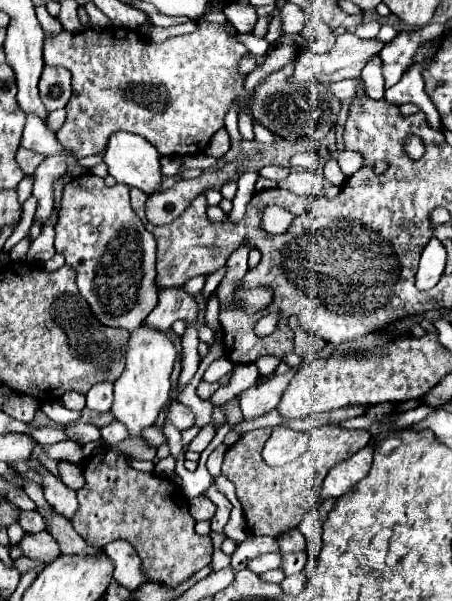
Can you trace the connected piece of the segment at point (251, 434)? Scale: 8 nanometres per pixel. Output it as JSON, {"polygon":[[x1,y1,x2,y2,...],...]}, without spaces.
{"polygon":[[324,425,318,429,308,431,312,435,312,443,308,451,302,455,302,459,294,459,284,467,270,467,262,461,262,449,268,437,272,435,272,427,256,429,244,433,224,455,222,473,234,483,236,497,244,509,246,525,254,535,270,535,278,537,280,533,286,533,288,529,296,529,302,521,302,517,312,509,316,503,322,481,328,475,328,471,364,449,370,441,370,435,362,429,342,429,334,425]]}

